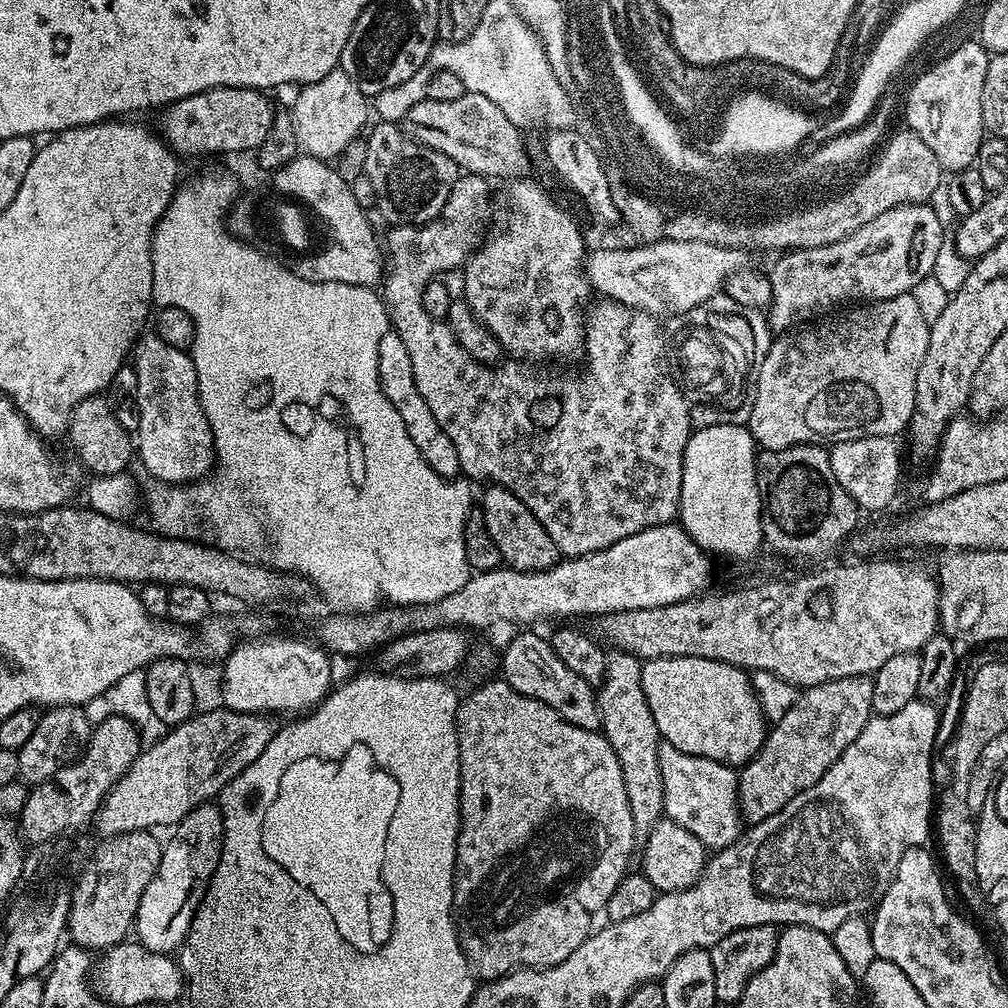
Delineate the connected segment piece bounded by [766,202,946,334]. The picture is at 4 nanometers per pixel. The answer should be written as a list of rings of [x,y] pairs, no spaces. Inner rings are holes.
[[[928,202],[904,204],[887,210],[874,218],[874,222],[866,222],[862,230],[854,230],[854,234],[838,242],[783,253],[772,272],[767,273],[772,287],[772,302],[766,309],[769,328],[783,334],[849,302],[871,302],[909,295],[922,278],[932,275],[934,260],[946,237],[940,216],[931,206]]]

